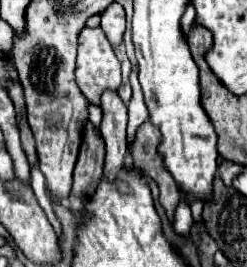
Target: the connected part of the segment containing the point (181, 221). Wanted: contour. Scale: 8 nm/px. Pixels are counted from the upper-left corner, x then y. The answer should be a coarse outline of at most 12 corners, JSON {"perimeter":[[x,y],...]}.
{"perimeter":[[185,197],[175,211],[173,229],[181,237],[191,237],[193,217]]}

